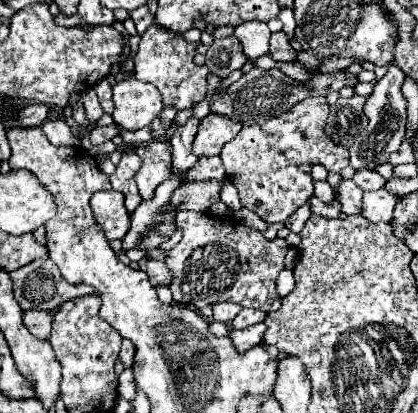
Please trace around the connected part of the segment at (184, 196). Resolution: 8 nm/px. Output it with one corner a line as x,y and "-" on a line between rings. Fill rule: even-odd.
207,181
207,183
197,183
197,185
181,185
175,189
175,195
171,197
169,207
183,203
183,209
191,211
205,211
213,201
219,199
219,181

